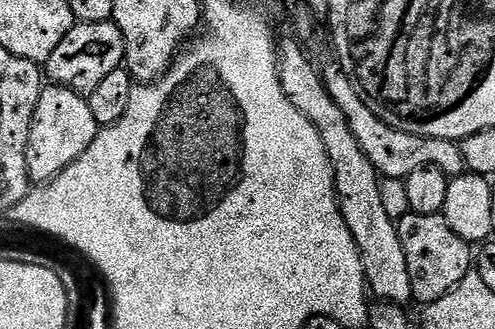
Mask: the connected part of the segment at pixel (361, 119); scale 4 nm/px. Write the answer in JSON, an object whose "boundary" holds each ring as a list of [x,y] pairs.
{"boundary":[[[331,62],[327,69],[325,67],[322,69],[321,75],[333,102],[341,106],[353,135],[357,137],[357,142],[361,142],[361,150],[365,150],[365,158],[373,162],[380,177],[406,180],[409,174],[413,174],[413,170],[417,170],[417,166],[437,166],[448,178],[464,175],[463,155],[456,141],[414,136],[405,130],[397,130],[389,126],[381,118],[377,118],[373,110],[365,106],[365,102],[361,102],[361,94],[357,94],[353,82],[341,71],[338,63]]]}

